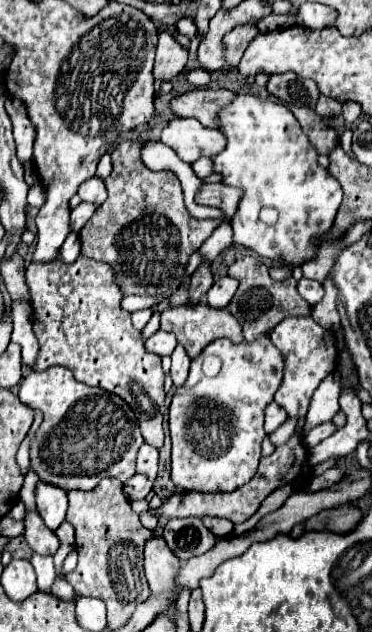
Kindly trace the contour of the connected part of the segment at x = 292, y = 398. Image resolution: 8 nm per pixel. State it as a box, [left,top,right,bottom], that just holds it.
[271,316,337,418]

